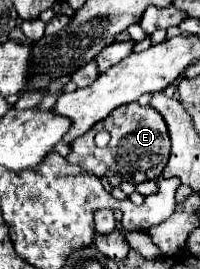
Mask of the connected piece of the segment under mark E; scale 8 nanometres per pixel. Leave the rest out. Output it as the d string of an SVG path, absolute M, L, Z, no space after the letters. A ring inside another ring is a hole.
M138 102L126 104L116 108L112 116L106 116L102 124L96 124L86 136L80 136L70 144L70 154L66 156L68 162L82 166L84 170L96 174L98 178L108 178L112 186L120 186L122 182L142 184L146 180L154 180L162 174L170 154L170 136L166 122L152 106L140 106ZM106 130L112 138L106 148L96 148L94 136L96 132Z

